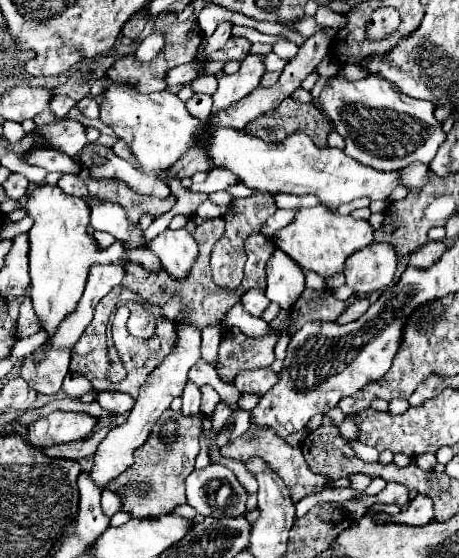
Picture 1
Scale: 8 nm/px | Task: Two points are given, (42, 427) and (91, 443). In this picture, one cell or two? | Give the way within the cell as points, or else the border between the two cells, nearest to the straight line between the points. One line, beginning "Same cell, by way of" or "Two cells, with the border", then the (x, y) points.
Two cells, with the border (38, 448), (54, 446), (55, 444), (85, 440), (85, 438), (88, 438), (90, 435), (92, 435), (92, 433), (94, 433), (94, 429), (96, 429)

